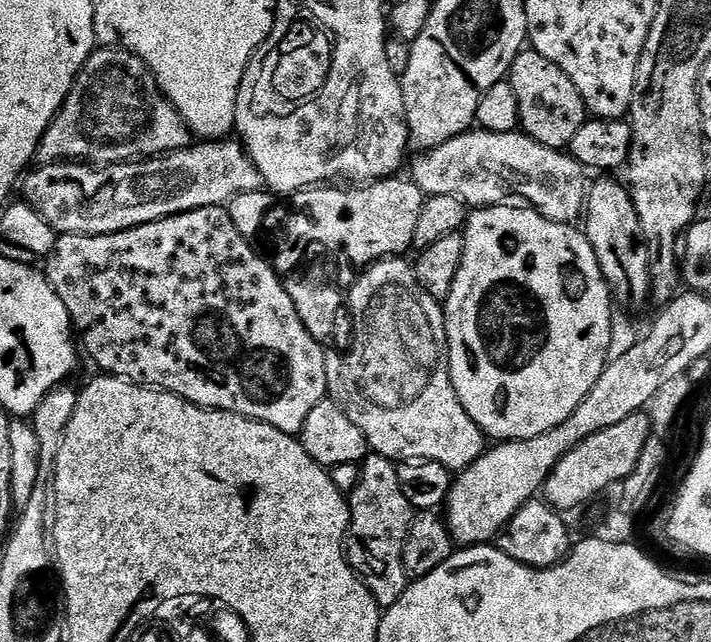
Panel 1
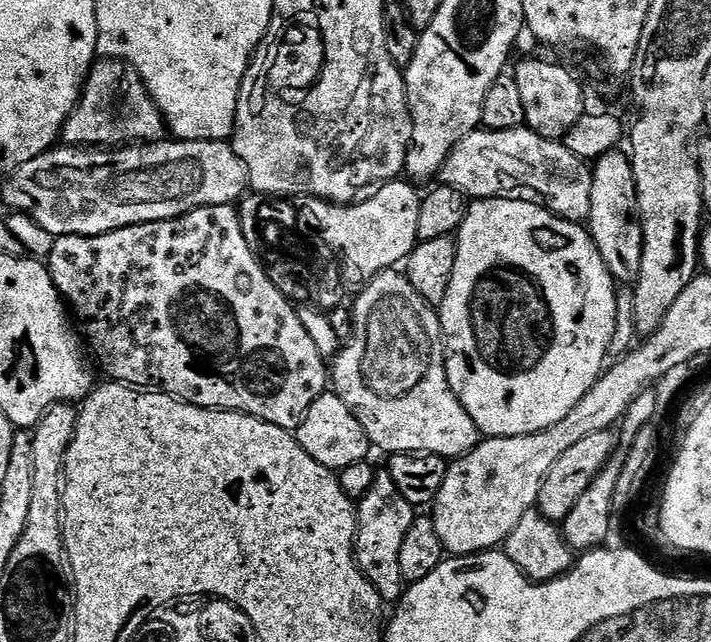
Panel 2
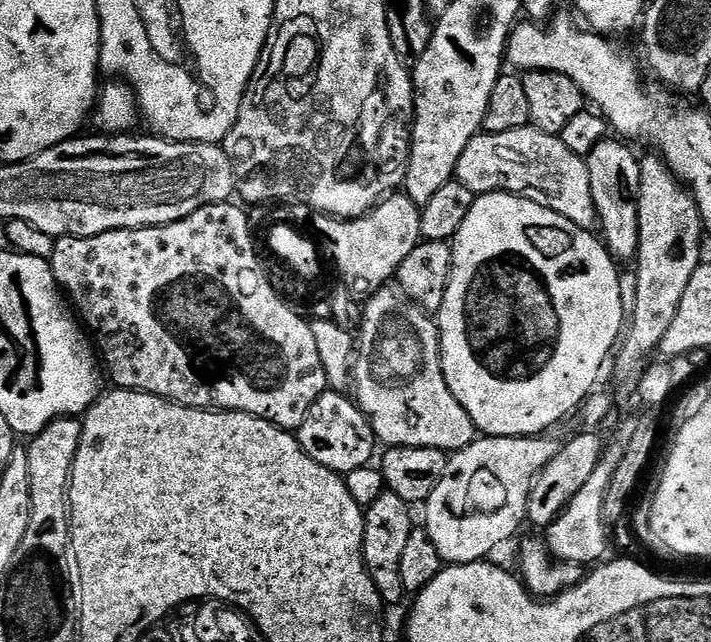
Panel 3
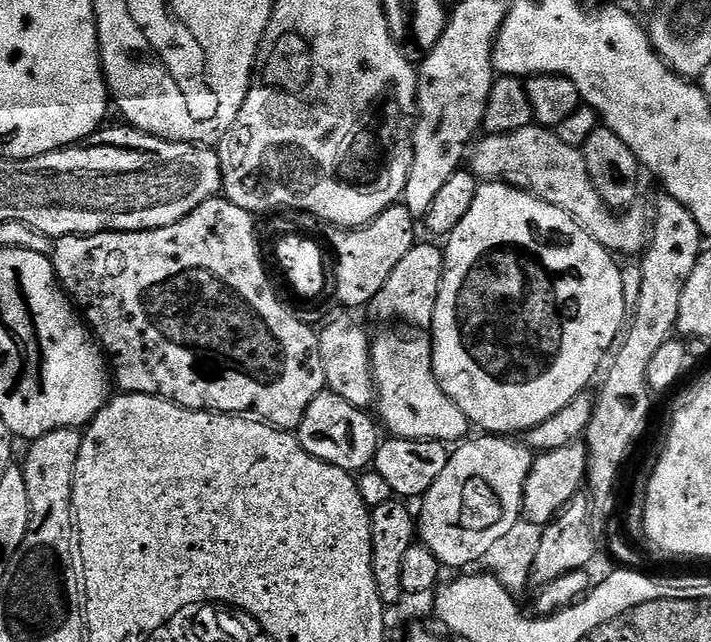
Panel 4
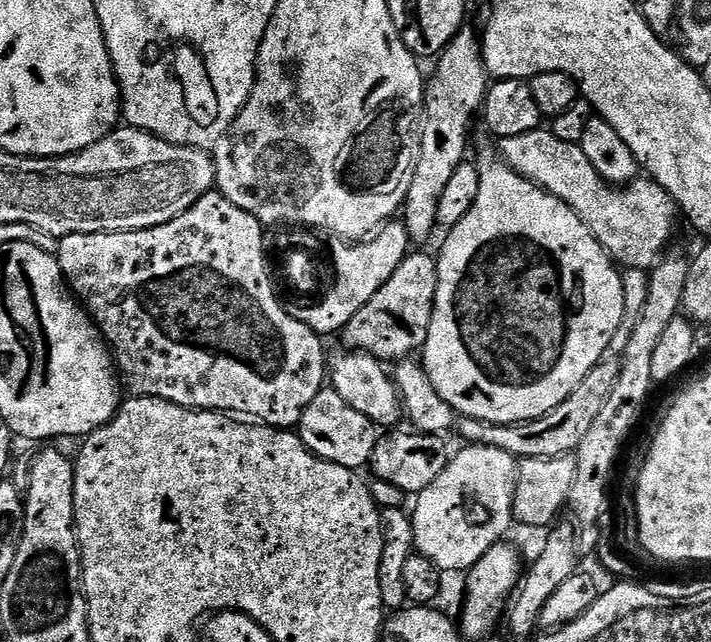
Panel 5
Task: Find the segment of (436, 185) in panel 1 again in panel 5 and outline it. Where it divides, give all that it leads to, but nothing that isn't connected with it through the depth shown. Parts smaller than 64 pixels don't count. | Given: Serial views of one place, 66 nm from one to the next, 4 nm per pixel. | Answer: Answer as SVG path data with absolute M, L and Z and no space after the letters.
M551 130L518 134L518 138L500 140L498 151L502 159L517 174L534 181L539 188L544 188L562 202L566 202L566 206L570 206L570 210L574 210L574 214L578 214L578 218L582 218L582 222L590 230L590 234L594 234L594 238L598 238L600 245L617 265L624 268L651 270L660 263L665 255L664 247L671 242L672 235L676 232L676 216L678 220L676 203L661 184L657 184L651 178L637 178L621 188L607 184L598 174L598 170L594 170L594 166L590 166L590 158L586 158L586 154L582 154L578 144L562 142L562 138L555 136Z

